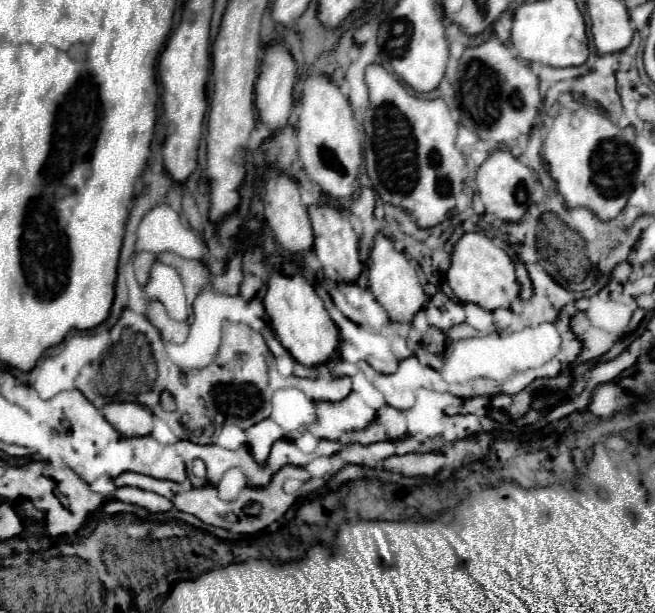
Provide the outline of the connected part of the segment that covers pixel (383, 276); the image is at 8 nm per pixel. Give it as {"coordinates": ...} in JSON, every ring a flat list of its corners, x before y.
{"coordinates":[[383,233,375,235,375,243,369,255,367,269,369,269,369,289,373,291,375,299,383,305,383,309,389,313,389,317,401,323,411,321,413,315,423,307,427,297,423,293,415,267,409,263,409,259,401,251,393,247,393,241,385,237]]}

